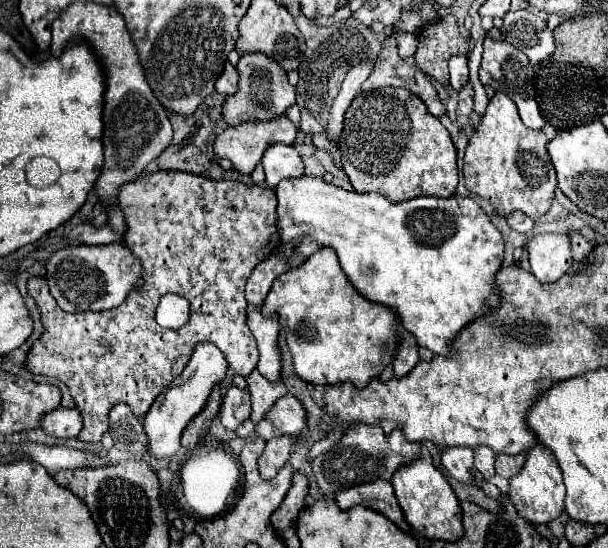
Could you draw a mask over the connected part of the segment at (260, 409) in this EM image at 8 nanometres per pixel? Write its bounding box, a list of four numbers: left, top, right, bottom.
[246,370,286,424]

